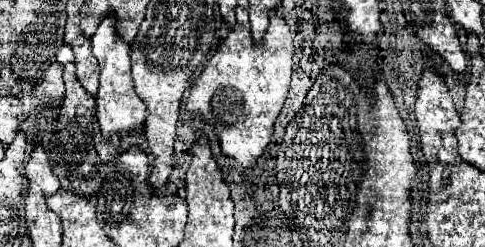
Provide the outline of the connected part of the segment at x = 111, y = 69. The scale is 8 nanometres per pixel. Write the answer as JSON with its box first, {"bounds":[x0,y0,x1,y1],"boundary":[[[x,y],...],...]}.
{"bounds":[91,17,145,139],"boundary":[[[107,17],[101,21],[97,27],[95,35],[91,37],[91,47],[93,55],[99,61],[101,67],[101,77],[99,77],[99,91],[95,97],[95,109],[97,109],[97,121],[101,127],[101,133],[105,139],[111,139],[111,133],[121,133],[121,131],[133,131],[143,127],[145,123],[145,105],[133,91],[133,81],[131,81],[131,59],[129,59],[129,45],[123,43],[113,27],[113,17]]]}

